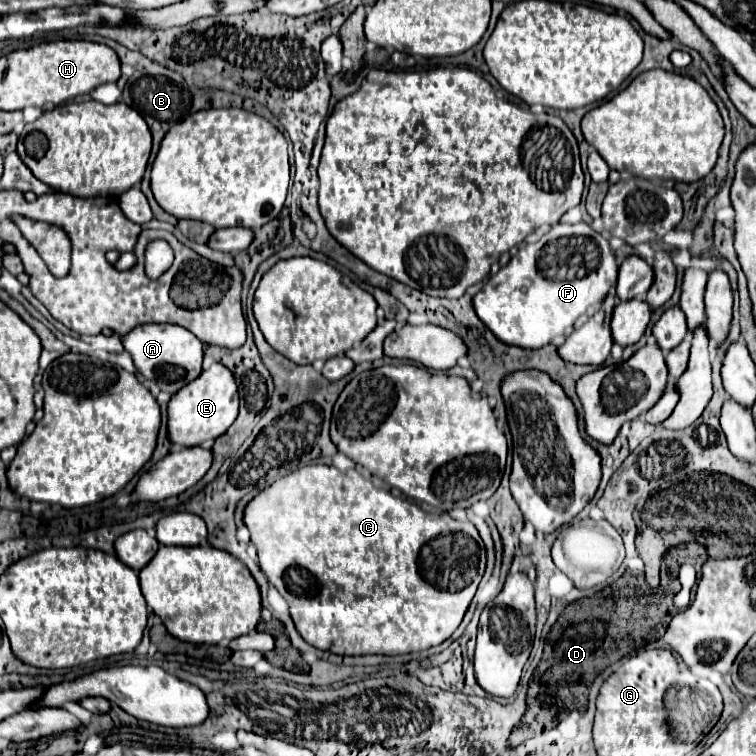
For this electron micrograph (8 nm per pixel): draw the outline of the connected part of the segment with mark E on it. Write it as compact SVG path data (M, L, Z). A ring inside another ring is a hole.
M212 363L198 379L182 387L168 403L168 439L182 447L198 447L228 431L238 415L238 385L234 375L220 363Z

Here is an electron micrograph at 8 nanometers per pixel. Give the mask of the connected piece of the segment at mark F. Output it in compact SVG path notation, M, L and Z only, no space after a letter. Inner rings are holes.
M558 223L538 243L522 247L496 275L492 275L484 283L484 287L474 297L474 309L476 309L476 315L484 321L484 325L500 341L508 345L538 349L552 341L550 344L559 347L574 331L574 321L580 315L585 313L591 317L598 311L600 303L604 301L604 295L616 285L616 275L618 275L616 259L604 235L596 233L586 223L578 223L578 225Z

